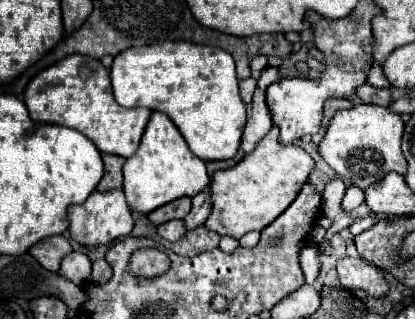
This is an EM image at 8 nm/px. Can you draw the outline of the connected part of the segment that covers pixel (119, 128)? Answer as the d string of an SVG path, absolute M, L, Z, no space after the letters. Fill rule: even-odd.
M69 55L59 63L43 69L25 87L25 105L35 123L53 123L81 131L103 153L131 157L141 141L151 117L149 109L125 109L115 103L111 93L109 71L97 59Z

